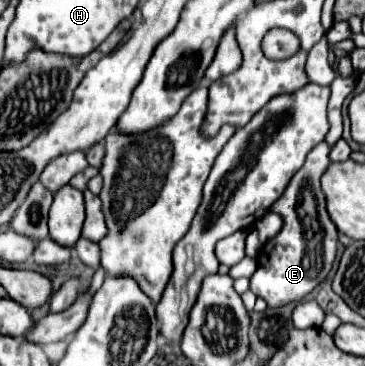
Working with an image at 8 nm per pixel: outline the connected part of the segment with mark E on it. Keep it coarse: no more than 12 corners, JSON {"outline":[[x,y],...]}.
{"outline":[[320,142],[272,206],[284,218],[250,290],[270,308],[302,302],[332,270]]}

